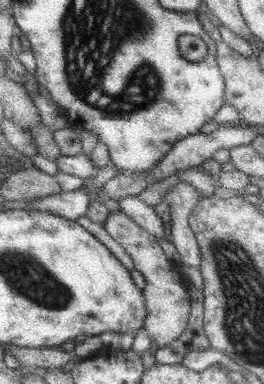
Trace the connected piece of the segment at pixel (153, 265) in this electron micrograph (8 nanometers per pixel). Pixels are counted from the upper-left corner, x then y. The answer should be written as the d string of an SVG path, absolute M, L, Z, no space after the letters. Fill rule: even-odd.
M122 211L109 213L103 227L114 240L124 247L124 250L131 256L135 269L144 275L143 295L148 316L146 316L143 327L147 330L149 337L156 342L159 348L177 340L184 332L192 312L192 300L187 289L189 283L179 271L178 264L166 257L158 243L159 240L153 234Z

